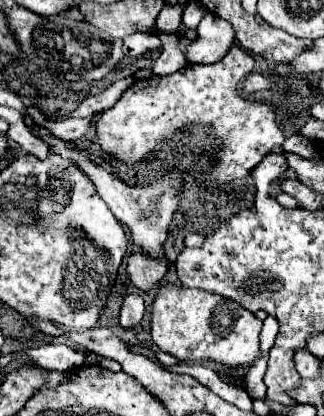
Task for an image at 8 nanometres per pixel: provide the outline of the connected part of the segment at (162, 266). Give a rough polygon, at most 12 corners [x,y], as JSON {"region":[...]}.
{"region":[[151,254],[129,256],[127,274],[135,288],[151,290],[169,270]]}

